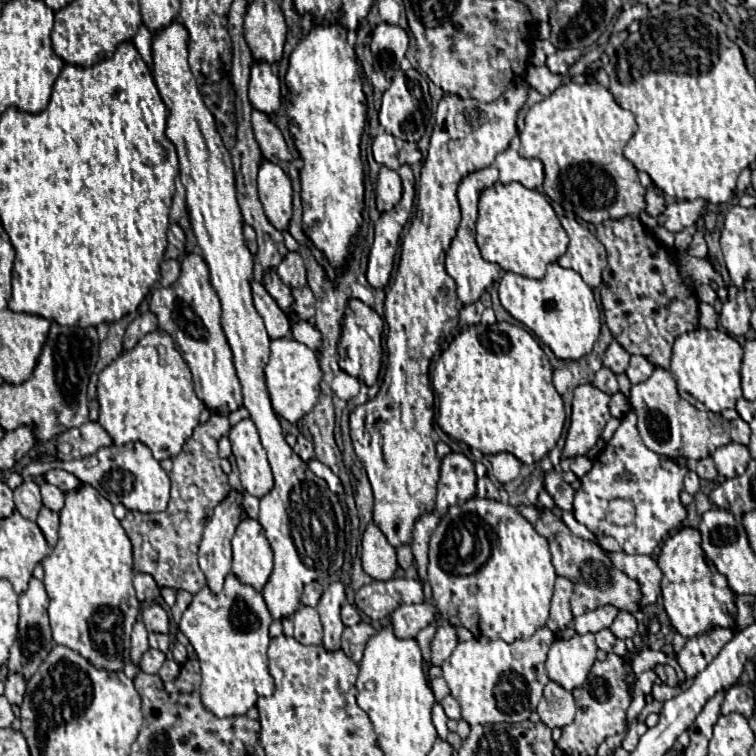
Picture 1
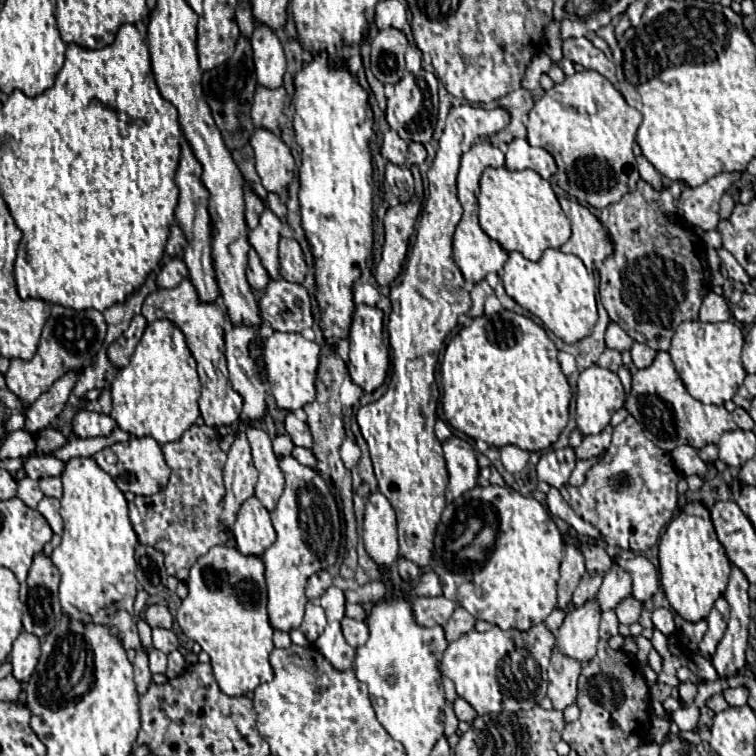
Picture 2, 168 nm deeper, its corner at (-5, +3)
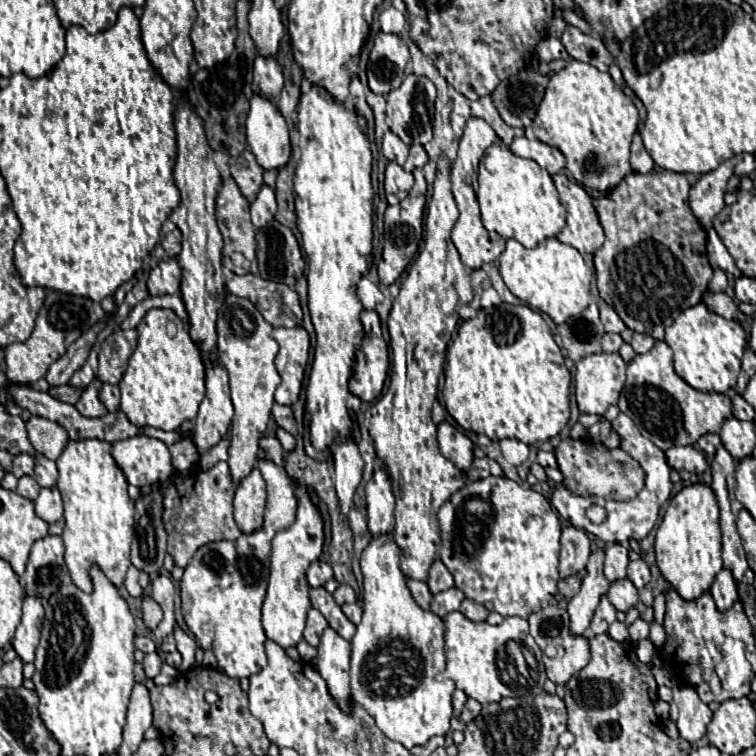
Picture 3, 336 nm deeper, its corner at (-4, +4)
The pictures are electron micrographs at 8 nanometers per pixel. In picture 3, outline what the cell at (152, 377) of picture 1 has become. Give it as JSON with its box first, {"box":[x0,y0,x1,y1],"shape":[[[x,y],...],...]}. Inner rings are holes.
{"box":[120,308,206,432],"shape":[[[152,308],[138,324],[138,346],[120,380],[120,410],[134,426],[152,426],[166,432],[178,430],[186,420],[194,420],[206,394],[202,356],[192,342],[182,320],[172,310]]]}

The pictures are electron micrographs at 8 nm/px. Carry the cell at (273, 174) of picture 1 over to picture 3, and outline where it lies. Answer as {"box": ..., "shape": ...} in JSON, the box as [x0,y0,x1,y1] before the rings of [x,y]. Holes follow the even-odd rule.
{"box":[246,96,290,170],"shape":[[[264,96],[250,100],[246,136],[250,152],[264,170],[280,170],[290,162],[288,126],[278,108]]]}

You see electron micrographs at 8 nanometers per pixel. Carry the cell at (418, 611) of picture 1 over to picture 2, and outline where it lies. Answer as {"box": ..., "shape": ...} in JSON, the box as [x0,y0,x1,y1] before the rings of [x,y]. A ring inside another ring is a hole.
{"box":[413,597,457,627],"shape":[[[415,597],[413,599],[413,613],[419,625],[433,627],[433,625],[445,625],[455,611],[457,603],[447,597]]]}

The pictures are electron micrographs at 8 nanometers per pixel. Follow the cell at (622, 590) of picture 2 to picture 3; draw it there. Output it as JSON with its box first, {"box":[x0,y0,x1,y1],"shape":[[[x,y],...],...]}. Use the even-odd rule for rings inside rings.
{"box":[604,544,628,582],"shape":[[[612,544],[606,548],[606,560],[604,560],[604,576],[608,582],[616,582],[626,578],[626,566],[628,566],[628,550],[620,544]]]}

